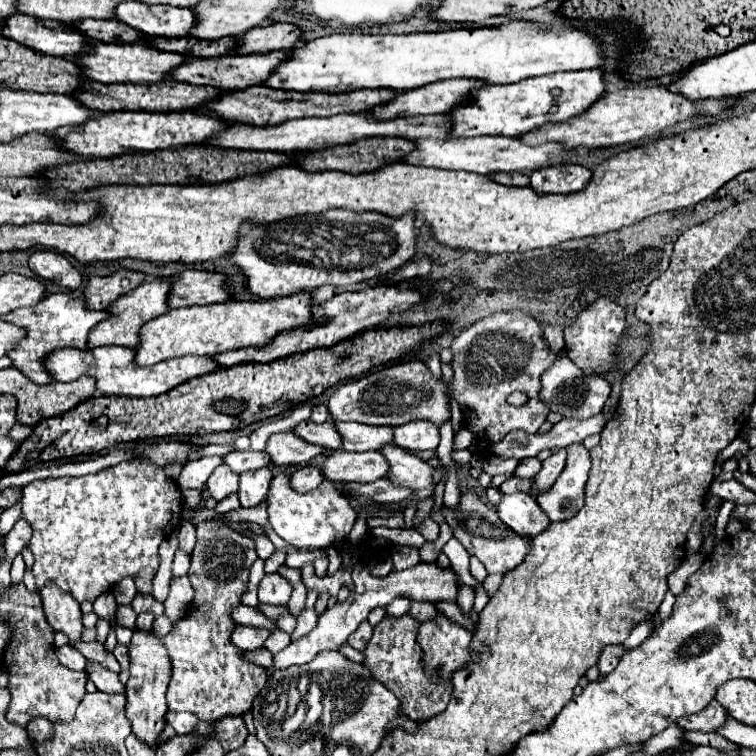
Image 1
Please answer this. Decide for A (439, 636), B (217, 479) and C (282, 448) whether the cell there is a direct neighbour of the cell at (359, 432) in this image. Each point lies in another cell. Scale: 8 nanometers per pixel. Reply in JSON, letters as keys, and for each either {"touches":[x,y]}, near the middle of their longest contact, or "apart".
{"A":"apart","B":"apart","C":"apart"}

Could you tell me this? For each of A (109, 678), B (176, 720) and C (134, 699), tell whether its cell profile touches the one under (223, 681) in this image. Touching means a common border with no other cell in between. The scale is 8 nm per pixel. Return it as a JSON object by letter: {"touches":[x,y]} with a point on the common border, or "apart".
{"A":"apart","B":{"touches":[185,711]},"C":{"touches":[171,671]}}

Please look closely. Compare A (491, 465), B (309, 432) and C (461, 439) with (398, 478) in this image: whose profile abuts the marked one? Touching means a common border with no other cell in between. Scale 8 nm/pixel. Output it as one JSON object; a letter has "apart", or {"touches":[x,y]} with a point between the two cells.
{"A":"apart","B":"apart","C":"apart"}

